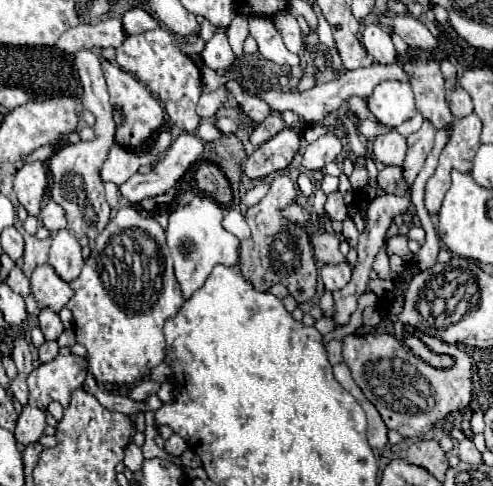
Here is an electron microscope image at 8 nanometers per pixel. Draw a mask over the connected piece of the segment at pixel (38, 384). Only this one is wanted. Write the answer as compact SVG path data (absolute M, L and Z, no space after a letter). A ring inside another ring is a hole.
M75 354L58 355L55 360L41 364L27 376L29 406L47 408L53 400L67 406L71 392L81 388L83 382L83 358Z

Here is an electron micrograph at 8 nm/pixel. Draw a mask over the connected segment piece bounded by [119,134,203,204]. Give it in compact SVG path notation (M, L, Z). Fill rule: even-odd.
M181 134L171 142L167 152L151 166L147 174L133 174L125 184L119 186L121 196L139 204L145 198L159 196L173 189L189 166L201 156L203 142L193 134Z

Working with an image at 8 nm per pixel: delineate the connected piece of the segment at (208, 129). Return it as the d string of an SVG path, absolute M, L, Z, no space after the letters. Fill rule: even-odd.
M203 120L203 122L199 124L197 134L199 134L201 140L205 140L205 142L213 142L213 140L217 140L217 138L221 136L221 132L219 132L219 130L215 128L215 124L209 122L209 120Z

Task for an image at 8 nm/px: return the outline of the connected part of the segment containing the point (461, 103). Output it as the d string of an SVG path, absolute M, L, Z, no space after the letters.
M457 86L449 92L449 108L451 108L451 114L455 118L463 118L467 114L474 113L471 96L461 86Z

